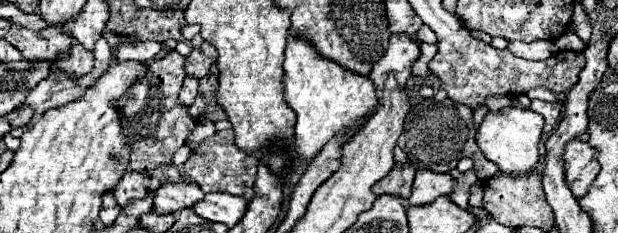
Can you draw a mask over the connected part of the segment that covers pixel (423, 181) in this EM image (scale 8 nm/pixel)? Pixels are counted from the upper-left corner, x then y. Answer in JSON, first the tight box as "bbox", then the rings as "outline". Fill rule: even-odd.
{"bbox":[407,169,457,205],"outline":[[[417,169],[413,193],[407,199],[409,205],[425,205],[439,195],[449,195],[455,189],[457,181],[449,173],[435,173],[429,169]]]}

